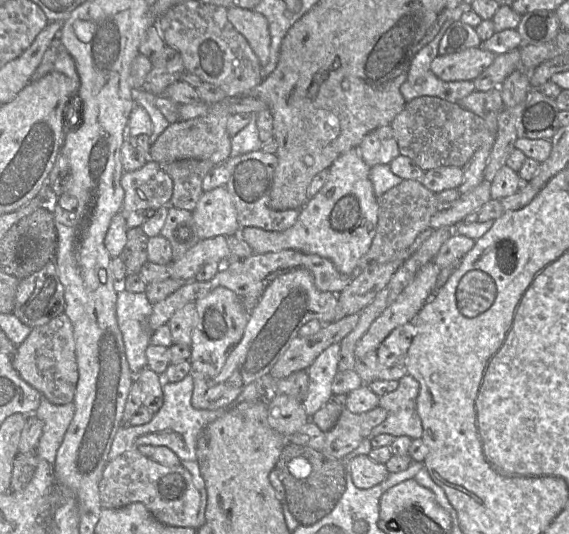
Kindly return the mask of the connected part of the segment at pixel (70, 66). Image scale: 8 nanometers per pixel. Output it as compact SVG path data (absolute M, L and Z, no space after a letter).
M55 37L51 41L43 55L40 65L32 75L31 81L37 81L51 72L60 72L66 75L77 83L79 88L80 79L74 59L62 43L60 37Z

